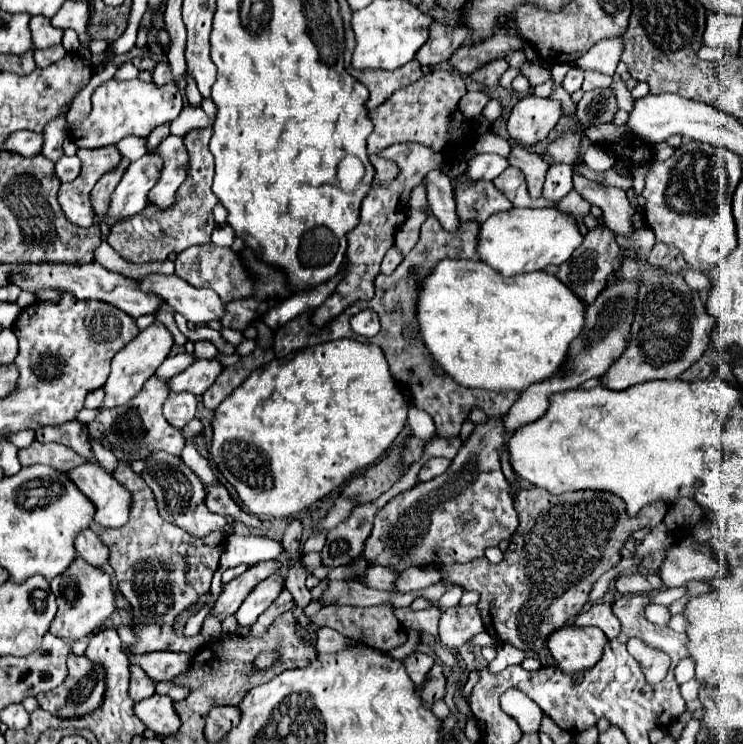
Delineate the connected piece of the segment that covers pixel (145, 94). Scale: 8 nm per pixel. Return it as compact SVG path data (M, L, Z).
M110 79L94 89L92 109L86 119L74 123L74 127L70 129L70 139L74 135L74 143L78 147L96 149L106 145L116 145L120 139L128 135L148 137L148 133L154 127L176 119L180 111L182 111L182 95L174 83L158 87L154 83L144 83L140 79L134 81Z

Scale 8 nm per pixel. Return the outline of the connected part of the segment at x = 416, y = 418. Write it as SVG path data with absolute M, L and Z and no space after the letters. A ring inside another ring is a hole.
M404 393L406 401L408 401L408 425L412 429L412 433L424 441L430 439L430 433L434 433L434 421L426 411L420 411L414 403L412 403L412 395Z

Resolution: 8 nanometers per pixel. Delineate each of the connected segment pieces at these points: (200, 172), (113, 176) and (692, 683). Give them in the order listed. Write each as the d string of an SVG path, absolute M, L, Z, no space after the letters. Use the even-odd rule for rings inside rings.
M192 129L184 136L184 144L189 155L188 177L179 187L176 207L170 209L170 213L158 213L158 209L154 209L154 205L148 203L148 207L142 213L122 221L122 225L116 225L110 231L106 243L122 259L132 263L154 263L154 261L164 261L172 251L180 253L192 245L210 243L212 229L216 227L216 221L212 217L212 207L218 203L218 199L210 189L214 177L214 157L208 149L211 137L212 129Z
M120 159L120 163L118 163L114 169L110 169L110 171L96 183L96 187L92 189L92 197L90 197L90 199L92 199L94 211L98 213L98 217L102 217L102 213L106 213L106 205L110 205L110 195L114 193L114 189L116 189L116 185L120 183L122 175L126 173L128 165L130 165L128 159Z
M690 679L690 681L686 681L684 685L680 685L680 693L682 693L682 697L686 699L686 701L692 701L694 697L698 697L698 679Z

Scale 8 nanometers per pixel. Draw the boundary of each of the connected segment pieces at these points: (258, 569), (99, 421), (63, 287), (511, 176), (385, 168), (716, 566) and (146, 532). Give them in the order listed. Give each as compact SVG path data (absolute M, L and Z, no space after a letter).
M262 561L262 563L254 565L254 567L250 567L240 577L226 583L224 591L216 599L210 615L224 621L228 615L234 613L234 609L238 609L238 605L248 597L248 593L250 593L250 589L254 589L254 585L258 585L266 575L272 575L278 569L280 569L278 561Z
M150 377L134 399L130 399L124 405L112 407L112 409L102 409L96 415L94 423L88 425L88 429L94 429L96 439L104 447L110 447L118 461L128 463L128 465L136 459L146 461L154 451L166 451L170 455L180 455L180 451L184 449L182 431L170 427L170 423L164 421L162 417L162 401L168 395L170 393L166 393L166 381L158 381L158 377Z
M96 261L86 263L86 265L68 265L68 263L18 265L12 271L10 283L18 285L22 291L30 291L30 293L38 293L42 289L56 289L56 291L66 291L66 293L74 295L76 299L80 299L80 301L98 299L98 301L104 301L104 303L110 303L110 305L122 309L124 313L128 313L134 319L140 317L140 315L146 315L146 313L154 313L154 311L158 311L162 307L158 297L150 297L146 293L138 293L138 289L134 289L134 281L130 281L130 277L124 277L120 273L114 273L114 271L108 271Z
M508 167L500 177L494 179L494 185L516 205L516 207L542 207L544 199L530 199L526 193L526 179L518 167Z
M380 155L370 157L370 161L372 161L372 163L374 163L374 167L376 167L376 175L374 175L374 187L390 183L390 181L394 179L394 173L398 173L398 167L396 167L394 163L390 163L390 161L382 161L382 157L380 157Z
M688 541L668 549L668 557L660 569L660 577L666 587L680 587L688 581L708 581L727 574L727 568L708 551L694 551Z
M118 465L114 477L132 495L128 523L120 529L106 529L92 521L90 529L110 549L108 563L114 569L116 587L130 603L136 643L130 647L122 645L122 651L126 655L142 655L150 651L194 653L204 645L204 637L178 637L174 633L174 619L184 609L192 607L200 597L210 593L210 579L218 569L218 559L222 555L226 535L210 533L204 537L204 541L194 541L194 537L188 537L184 529L178 529L176 525L170 525L158 517L150 487L128 465Z

